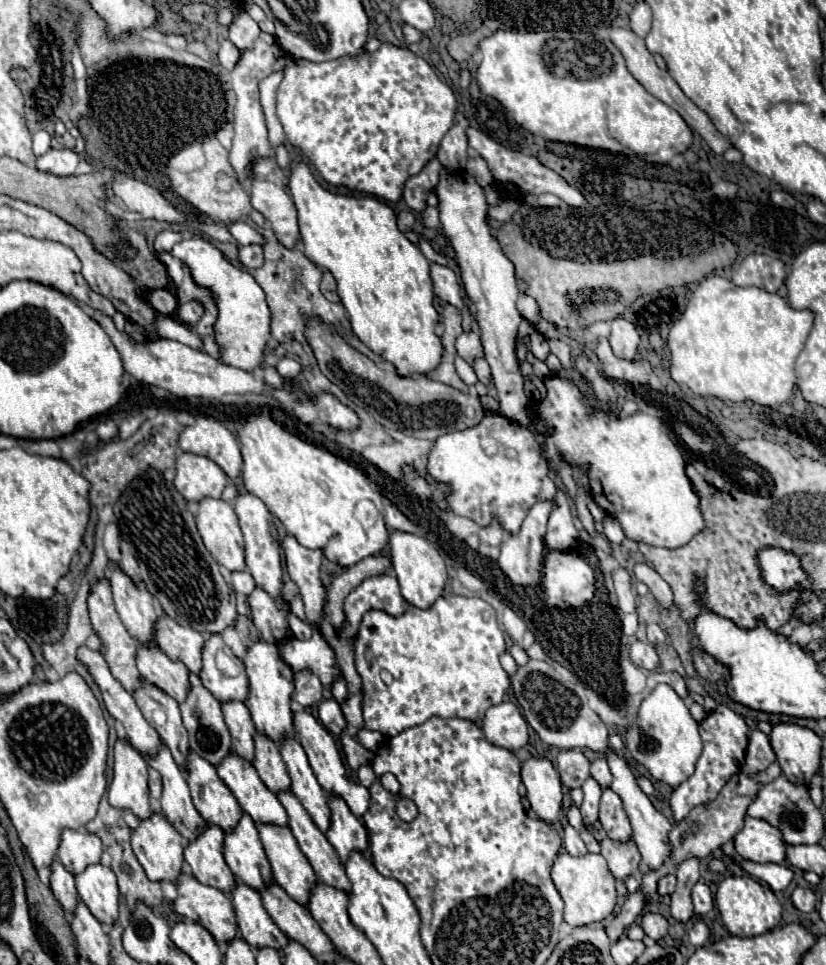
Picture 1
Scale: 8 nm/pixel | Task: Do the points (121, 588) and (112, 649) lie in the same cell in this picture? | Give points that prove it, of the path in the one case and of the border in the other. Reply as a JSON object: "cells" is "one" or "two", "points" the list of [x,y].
{"cells":"two","points":[[107,577],[111,586],[116,612],[120,615],[128,632],[138,642]]}

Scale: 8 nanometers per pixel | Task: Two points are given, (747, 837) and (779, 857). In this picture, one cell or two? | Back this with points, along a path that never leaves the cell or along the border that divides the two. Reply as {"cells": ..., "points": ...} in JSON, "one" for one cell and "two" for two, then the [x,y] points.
{"cells":"one","points":[[761,837],[774,850]]}

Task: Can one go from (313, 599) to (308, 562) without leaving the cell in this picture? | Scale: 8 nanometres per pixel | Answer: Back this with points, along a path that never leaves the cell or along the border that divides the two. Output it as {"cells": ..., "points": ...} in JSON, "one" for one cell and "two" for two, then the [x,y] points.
{"cells":"one","points":[[314,580]]}

